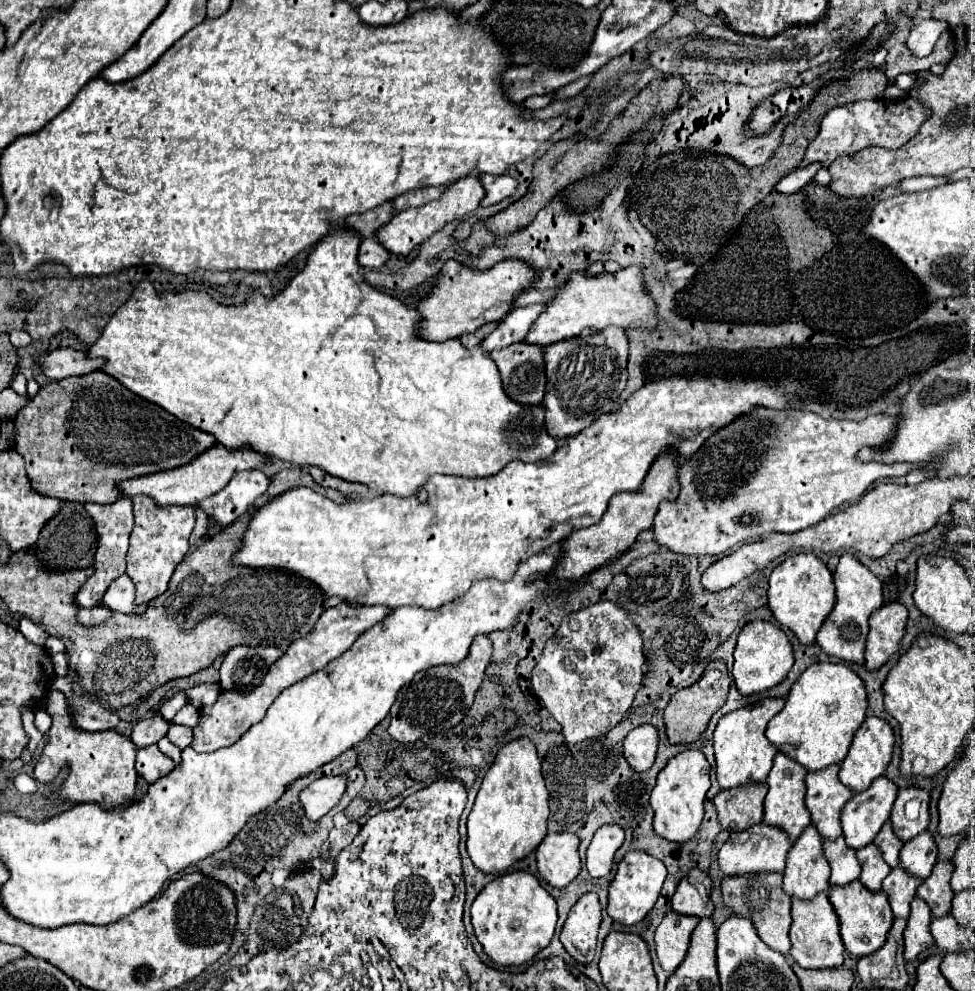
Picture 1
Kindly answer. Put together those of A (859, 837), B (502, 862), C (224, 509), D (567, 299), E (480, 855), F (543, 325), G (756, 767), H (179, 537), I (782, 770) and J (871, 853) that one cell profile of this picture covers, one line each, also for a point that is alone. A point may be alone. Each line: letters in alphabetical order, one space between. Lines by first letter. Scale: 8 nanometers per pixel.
A
B E
C
D F
G
H
I
J

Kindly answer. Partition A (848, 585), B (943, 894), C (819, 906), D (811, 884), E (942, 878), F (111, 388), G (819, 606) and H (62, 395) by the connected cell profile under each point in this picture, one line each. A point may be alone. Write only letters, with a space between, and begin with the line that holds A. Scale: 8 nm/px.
A
B E
C
D
F H
G

